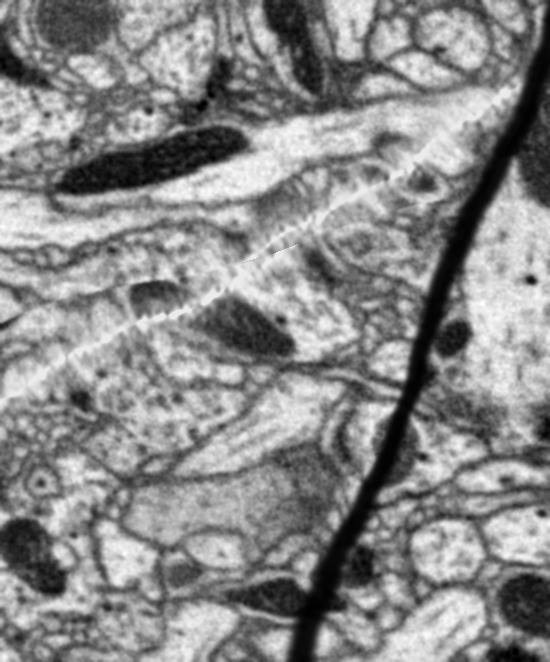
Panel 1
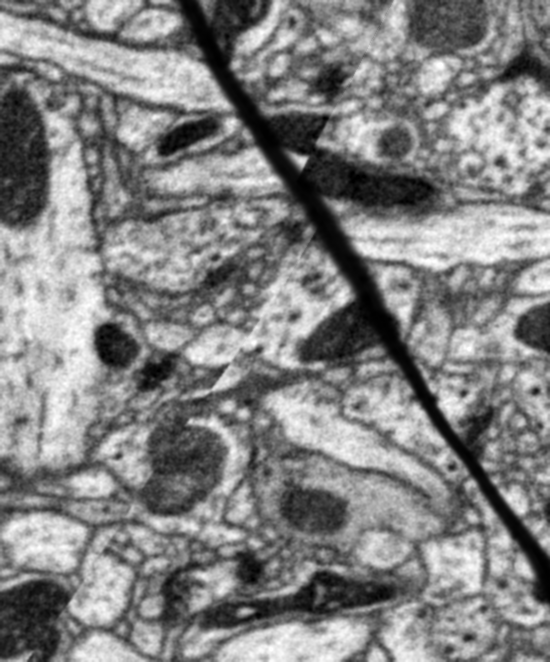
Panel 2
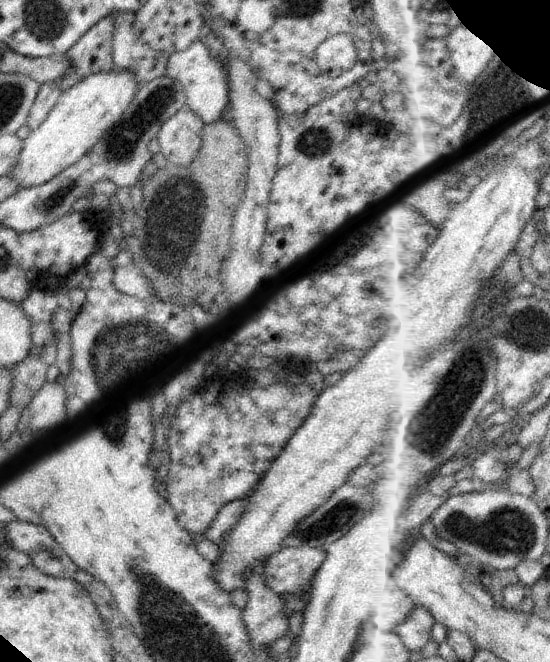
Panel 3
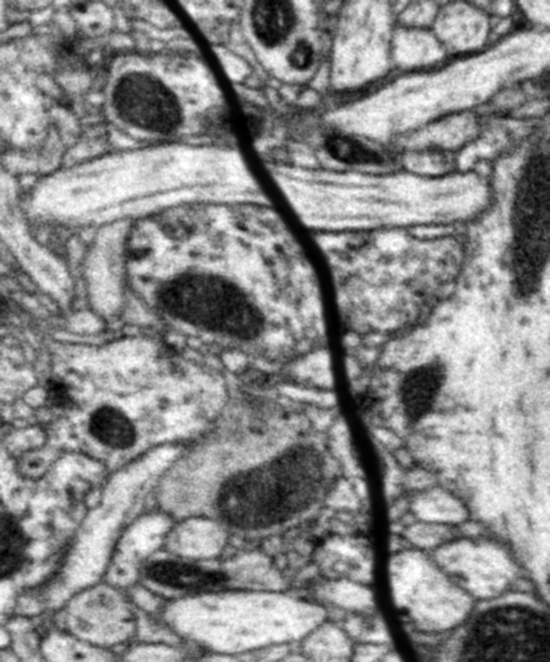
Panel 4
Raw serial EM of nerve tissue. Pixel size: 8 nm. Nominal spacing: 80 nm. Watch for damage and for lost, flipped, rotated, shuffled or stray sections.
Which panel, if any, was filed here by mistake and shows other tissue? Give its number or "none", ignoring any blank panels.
none

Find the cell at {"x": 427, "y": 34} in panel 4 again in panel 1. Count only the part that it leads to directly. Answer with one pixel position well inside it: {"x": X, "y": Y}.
{"x": 418, "y": 66}

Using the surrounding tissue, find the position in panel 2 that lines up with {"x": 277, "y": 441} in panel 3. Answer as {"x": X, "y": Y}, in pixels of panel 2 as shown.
{"x": 225, "y": 209}

